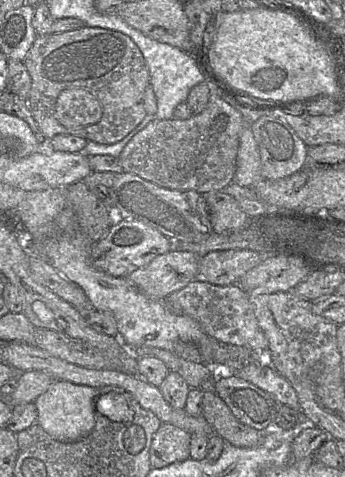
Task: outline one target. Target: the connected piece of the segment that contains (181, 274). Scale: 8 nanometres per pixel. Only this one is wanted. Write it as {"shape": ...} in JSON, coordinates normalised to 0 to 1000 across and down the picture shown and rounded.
{"shape":[[[490,524],[368,583],[432,625],[475,629],[565,585],[577,541],[551,526]]]}

